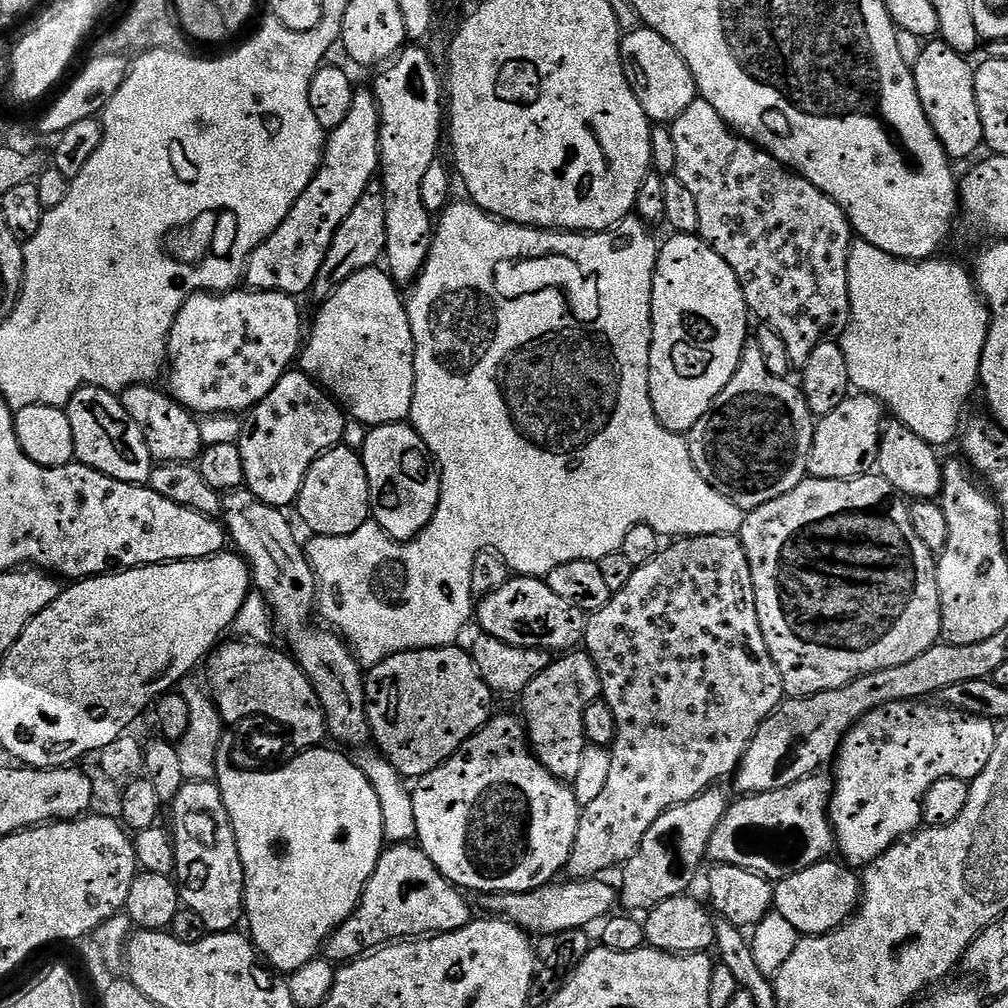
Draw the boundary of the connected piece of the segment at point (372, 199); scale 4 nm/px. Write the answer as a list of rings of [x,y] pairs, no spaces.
[[[369,190],[358,198],[358,206],[346,214],[346,222],[338,226],[330,250],[326,250],[326,259],[322,261],[322,270],[318,270],[315,282],[312,283],[311,295],[323,302],[332,296],[355,272],[375,268],[381,263],[386,246],[386,202],[383,191]]]

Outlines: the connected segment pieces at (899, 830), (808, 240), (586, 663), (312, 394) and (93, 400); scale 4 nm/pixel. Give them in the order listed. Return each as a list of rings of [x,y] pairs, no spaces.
[[[903,700],[900,704],[886,704],[881,708],[876,708],[868,712],[850,731],[844,735],[839,748],[834,755],[834,765],[836,764],[836,776],[834,775],[834,787],[832,789],[832,799],[828,805],[828,816],[832,820],[832,831],[834,833],[834,844],[841,852],[843,863],[856,870],[863,870],[877,860],[890,846],[900,843],[901,840],[912,835],[924,824],[924,799],[934,786],[942,778],[958,778],[959,780],[973,781],[982,770],[986,770],[986,762],[990,762],[990,754],[994,754],[998,728],[991,720],[984,720],[980,716],[968,716],[965,712],[955,712],[953,708],[937,706],[935,708],[932,702],[913,702]]]
[[[697,99],[690,102],[690,106],[686,106],[686,110],[682,112],[680,117],[672,121],[672,133],[674,134],[674,151],[678,154],[678,166],[676,167],[677,178],[682,182],[682,186],[686,186],[686,190],[690,190],[690,194],[694,194],[694,198],[698,202],[698,226],[700,239],[717,252],[726,262],[726,266],[730,266],[730,270],[734,270],[734,274],[738,278],[738,282],[744,291],[744,297],[748,303],[749,313],[753,317],[757,316],[760,324],[770,326],[782,338],[782,342],[786,342],[786,351],[790,353],[790,362],[794,366],[802,366],[810,359],[810,353],[813,352],[814,346],[818,346],[829,335],[828,332],[837,324],[837,329],[843,330],[848,324],[848,315],[850,314],[850,302],[848,301],[848,255],[852,249],[854,233],[852,224],[846,218],[846,214],[838,206],[838,202],[831,200],[826,194],[822,194],[822,190],[818,190],[818,186],[814,186],[800,175],[799,172],[780,164],[769,152],[764,151],[752,141],[744,139],[743,136],[732,131],[728,127],[727,122],[720,117],[718,110],[714,110],[714,106],[710,106],[710,102]]]
[[[573,650],[553,659],[551,666],[542,670],[522,694],[526,727],[531,747],[551,776],[571,782],[578,778],[584,738],[584,706],[601,699],[600,675],[587,651]]]
[[[289,370],[280,379],[278,386],[262,398],[243,417],[240,429],[240,453],[244,467],[244,483],[262,502],[281,510],[295,505],[300,498],[302,482],[306,482],[306,470],[331,448],[337,447],[344,439],[346,412],[343,407],[325,389],[321,388],[312,377],[299,370]]]
[[[79,388],[70,398],[67,409],[70,430],[74,433],[76,460],[118,482],[147,485],[154,467],[150,450],[138,422],[126,414],[119,395],[101,388]]]

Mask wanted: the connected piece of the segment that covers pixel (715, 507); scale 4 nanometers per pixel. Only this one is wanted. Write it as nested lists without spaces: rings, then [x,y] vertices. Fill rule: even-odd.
[[[465,202],[465,204],[449,203],[439,217],[438,223],[434,228],[430,254],[424,263],[424,270],[411,289],[412,297],[409,295],[406,300],[408,317],[410,318],[410,330],[414,334],[414,374],[416,375],[416,389],[412,399],[412,414],[410,423],[415,428],[416,433],[424,439],[429,452],[432,453],[432,459],[436,462],[436,467],[440,469],[440,501],[438,510],[434,510],[434,518],[413,540],[393,540],[391,536],[381,530],[379,524],[369,522],[354,530],[354,534],[345,536],[318,536],[313,535],[312,541],[307,541],[306,551],[308,560],[312,563],[312,569],[316,575],[318,585],[318,612],[329,620],[327,623],[339,635],[343,636],[350,645],[355,657],[361,665],[371,666],[390,658],[399,652],[413,652],[423,648],[446,648],[457,643],[460,631],[467,626],[468,620],[474,616],[474,597],[472,587],[470,586],[470,573],[474,570],[474,558],[478,558],[480,552],[489,550],[496,552],[507,562],[509,569],[513,573],[522,576],[535,576],[537,578],[547,577],[554,566],[562,566],[562,562],[574,562],[575,560],[594,560],[599,561],[606,554],[619,552],[622,546],[622,538],[626,538],[626,530],[630,530],[639,524],[650,526],[659,532],[664,538],[683,538],[686,536],[734,536],[744,525],[746,515],[745,509],[739,508],[730,498],[726,498],[694,466],[690,458],[687,439],[679,432],[671,432],[658,422],[654,414],[654,406],[650,402],[650,346],[652,345],[652,279],[656,269],[656,254],[658,251],[658,240],[651,236],[649,225],[645,224],[639,218],[629,218],[616,225],[615,228],[607,232],[565,232],[563,230],[545,230],[543,228],[528,228],[524,224],[510,224],[503,220],[497,220],[488,212],[483,212],[476,204]]]

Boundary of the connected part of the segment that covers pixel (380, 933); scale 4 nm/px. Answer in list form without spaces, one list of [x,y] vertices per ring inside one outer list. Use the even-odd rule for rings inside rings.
[[[415,843],[385,847],[366,882],[360,904],[328,937],[326,956],[351,962],[386,944],[462,930],[474,919],[469,897],[451,884]]]

